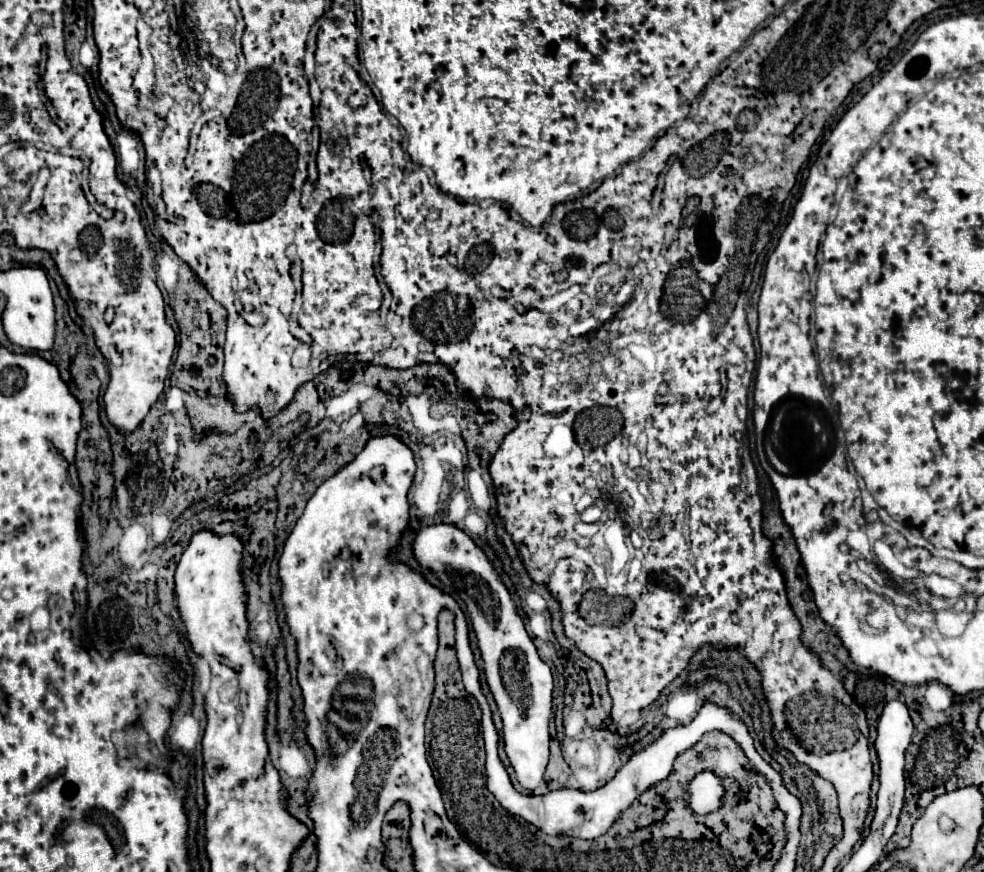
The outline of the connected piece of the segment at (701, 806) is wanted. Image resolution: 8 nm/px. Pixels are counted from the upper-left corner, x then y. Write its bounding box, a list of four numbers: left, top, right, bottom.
[690,770,724,816]

